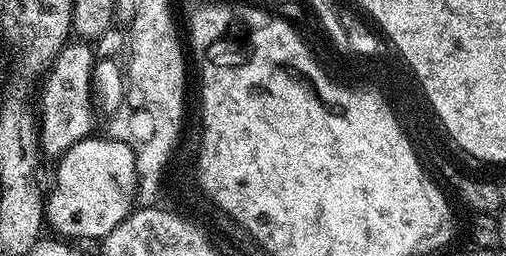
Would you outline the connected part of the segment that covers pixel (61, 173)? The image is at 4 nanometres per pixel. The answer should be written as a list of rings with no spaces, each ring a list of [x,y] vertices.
[[[98,134],[75,142],[56,161],[57,181],[47,192],[44,217],[54,224],[62,237],[83,236],[87,240],[104,240],[119,222],[134,211],[138,199],[135,154],[123,140],[104,140]]]

